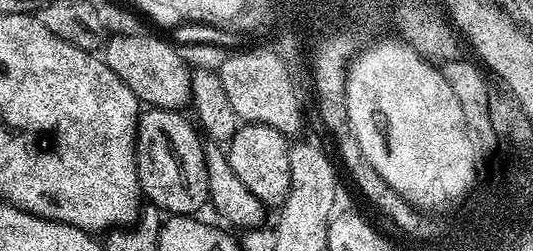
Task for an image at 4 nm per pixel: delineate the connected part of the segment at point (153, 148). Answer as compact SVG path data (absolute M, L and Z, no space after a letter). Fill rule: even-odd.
M154 107L140 113L137 122L137 180L141 184L142 197L152 207L175 216L193 216L209 204L207 168L202 137L198 129L192 123L189 125L181 115L177 110Z

